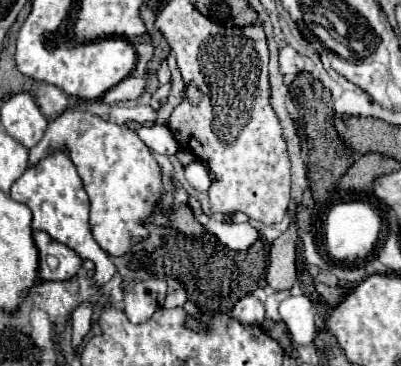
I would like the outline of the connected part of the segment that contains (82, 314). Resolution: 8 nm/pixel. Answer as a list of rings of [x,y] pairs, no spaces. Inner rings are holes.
[[[79,305],[79,309],[75,309],[72,313],[71,323],[73,347],[83,345],[83,339],[89,335],[89,331],[91,331],[91,315],[93,315],[91,305]]]

